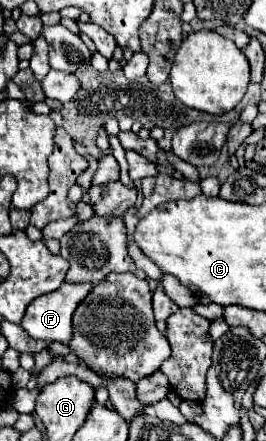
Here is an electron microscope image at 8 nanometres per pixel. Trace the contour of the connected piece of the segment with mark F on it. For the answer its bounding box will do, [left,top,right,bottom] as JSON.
[21,282,91,344]

